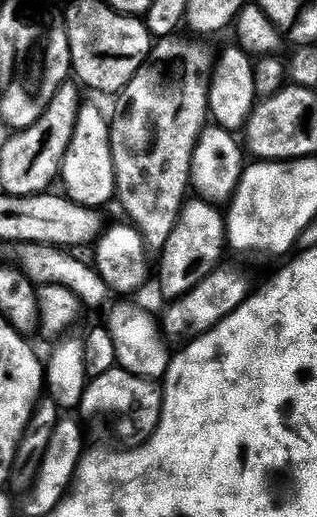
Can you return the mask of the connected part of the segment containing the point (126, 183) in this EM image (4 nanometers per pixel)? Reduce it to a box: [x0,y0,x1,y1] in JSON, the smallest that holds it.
[109,37,215,253]

